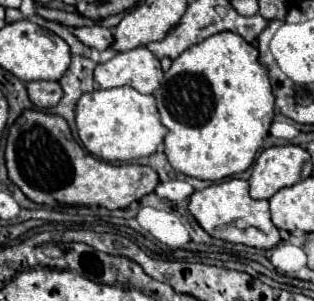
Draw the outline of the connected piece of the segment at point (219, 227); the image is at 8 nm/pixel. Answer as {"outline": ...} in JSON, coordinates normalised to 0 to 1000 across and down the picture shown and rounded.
{"outline":[[[723,595],[621,635],[602,661],[602,701],[627,741],[685,794],[774,807],[818,827],[863,827],[895,801],[889,761],[863,741],[857,674],[793,654],[793,608],[780,595]]]}

